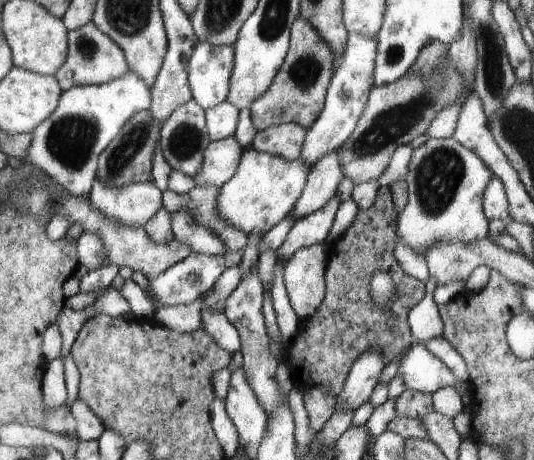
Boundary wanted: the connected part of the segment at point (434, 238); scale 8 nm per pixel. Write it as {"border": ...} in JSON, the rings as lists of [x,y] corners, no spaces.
{"border":[[[428,139],[410,156],[408,173],[404,178],[408,188],[406,207],[396,218],[396,244],[403,243],[411,252],[424,257],[427,251],[439,243],[463,243],[470,245],[481,242],[488,236],[488,223],[482,205],[482,190],[495,177],[480,157],[467,150],[455,139]]]}

